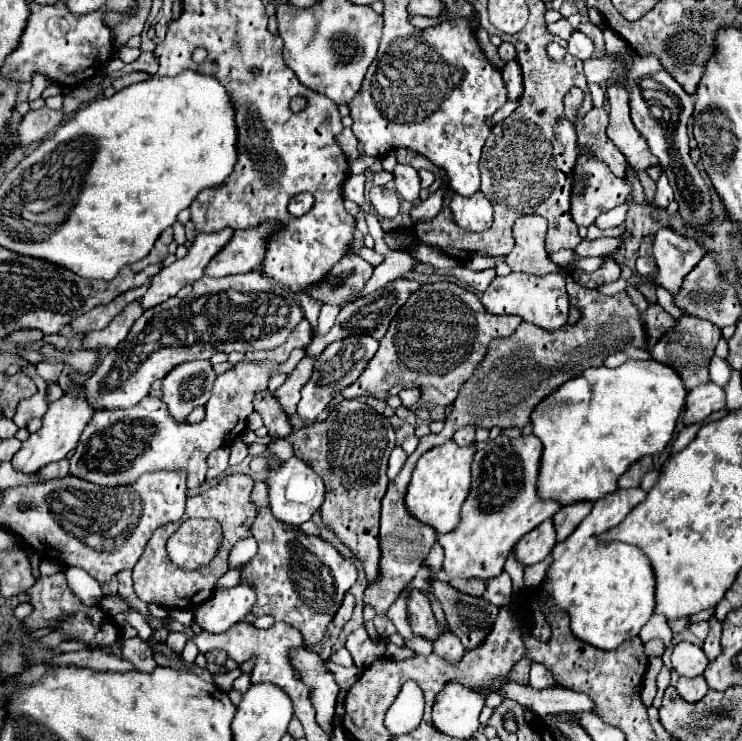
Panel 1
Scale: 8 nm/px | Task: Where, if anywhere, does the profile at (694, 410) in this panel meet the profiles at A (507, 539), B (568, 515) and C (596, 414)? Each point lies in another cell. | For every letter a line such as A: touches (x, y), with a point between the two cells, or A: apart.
A: apart
B: apart
C: touches (684, 403)

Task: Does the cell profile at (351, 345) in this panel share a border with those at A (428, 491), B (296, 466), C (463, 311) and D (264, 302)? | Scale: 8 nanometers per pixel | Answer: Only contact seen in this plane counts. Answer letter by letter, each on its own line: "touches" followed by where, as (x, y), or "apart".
A: apart
B: apart
C: touches (364, 368)
D: apart

